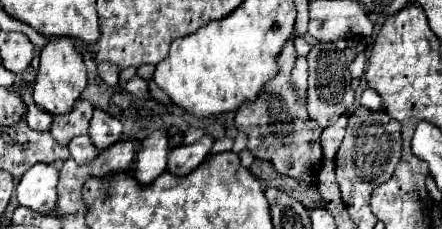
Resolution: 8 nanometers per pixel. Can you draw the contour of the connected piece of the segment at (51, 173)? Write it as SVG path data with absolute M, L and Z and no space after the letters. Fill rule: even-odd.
M34 165L28 173L24 173L16 187L18 203L38 213L54 211L58 201L58 177L60 171L54 165Z

